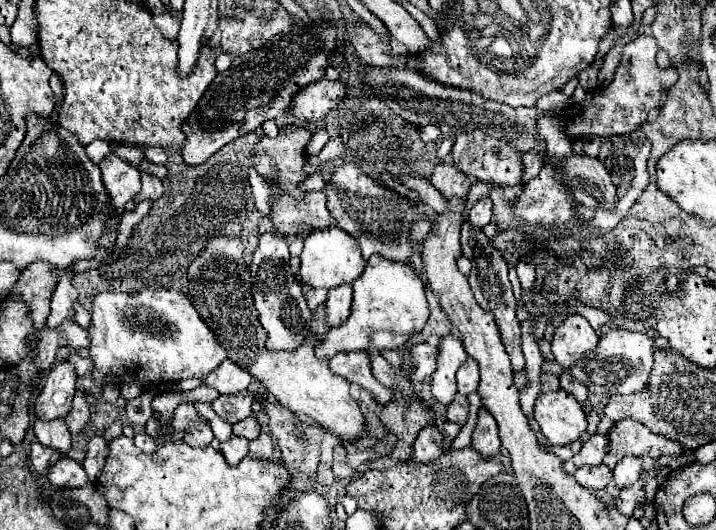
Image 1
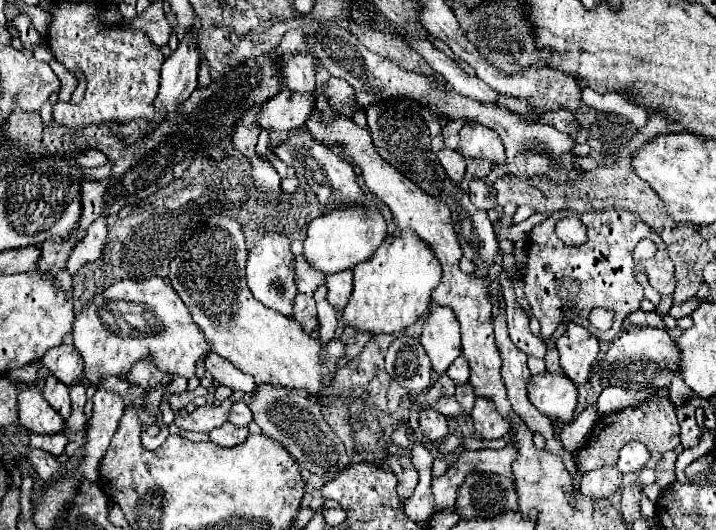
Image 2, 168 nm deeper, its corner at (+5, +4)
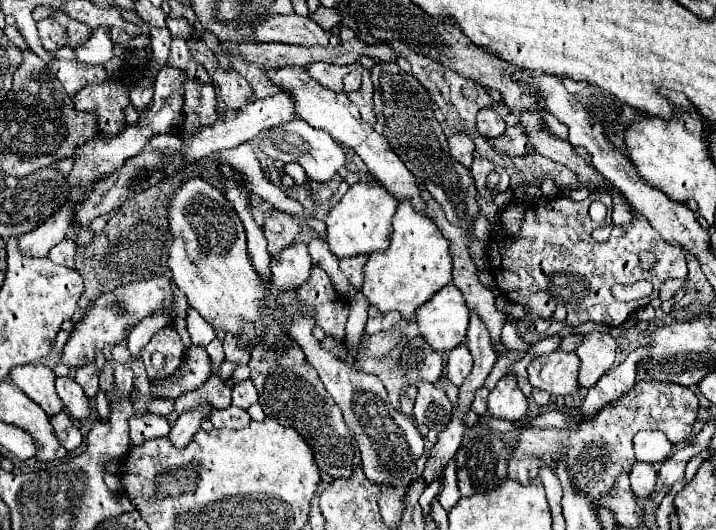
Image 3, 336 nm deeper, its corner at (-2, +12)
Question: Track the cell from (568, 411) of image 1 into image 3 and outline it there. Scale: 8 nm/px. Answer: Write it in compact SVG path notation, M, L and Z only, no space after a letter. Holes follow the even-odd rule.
M553 350L551 354L543 354L537 356L529 362L527 366L529 372L529 382L533 388L539 390L547 390L551 396L571 396L579 390L579 382L577 382L577 374L579 374L579 356L573 352L563 352L563 350Z

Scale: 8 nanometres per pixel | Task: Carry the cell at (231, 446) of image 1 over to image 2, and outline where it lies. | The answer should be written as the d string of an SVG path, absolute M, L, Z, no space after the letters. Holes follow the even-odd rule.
M230 422L218 426L210 432L210 440L224 446L224 448L232 448L232 446L242 444L246 440L246 436L248 436L248 428L236 428Z

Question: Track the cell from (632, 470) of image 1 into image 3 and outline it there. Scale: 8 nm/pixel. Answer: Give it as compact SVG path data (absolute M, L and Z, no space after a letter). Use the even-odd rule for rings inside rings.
M641 430L633 438L633 444L635 444L635 456L641 462L659 464L673 454L673 444L667 440L667 436L663 432Z

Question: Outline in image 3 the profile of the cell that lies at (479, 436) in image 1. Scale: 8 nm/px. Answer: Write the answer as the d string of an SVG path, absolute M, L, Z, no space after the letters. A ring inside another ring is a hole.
M515 376L501 378L497 386L491 390L487 404L489 404L489 412L495 418L503 418L503 420L519 422L527 414L527 398L517 386Z

